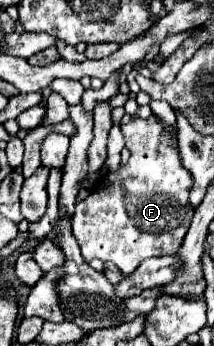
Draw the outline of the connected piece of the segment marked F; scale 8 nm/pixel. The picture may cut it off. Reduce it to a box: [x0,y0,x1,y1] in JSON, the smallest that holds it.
[73,115,195,275]

